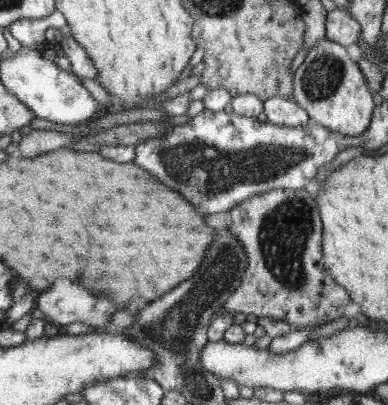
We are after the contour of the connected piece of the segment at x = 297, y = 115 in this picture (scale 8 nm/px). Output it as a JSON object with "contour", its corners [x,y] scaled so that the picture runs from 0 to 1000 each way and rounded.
{"contour":[[[711,235],[683,254],[683,284],[688,294],[716,309],[742,314],[784,314],[802,304],[802,289],[760,244]]]}

